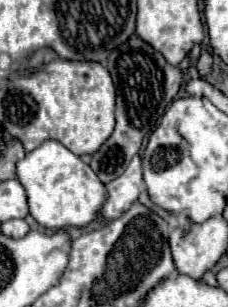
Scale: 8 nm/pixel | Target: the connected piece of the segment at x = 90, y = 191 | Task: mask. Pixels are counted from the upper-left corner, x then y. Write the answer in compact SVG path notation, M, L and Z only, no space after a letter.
M45 140L27 152L25 158L17 162L17 178L27 192L29 214L47 230L91 224L107 198L105 184L93 174L91 166L57 140Z

